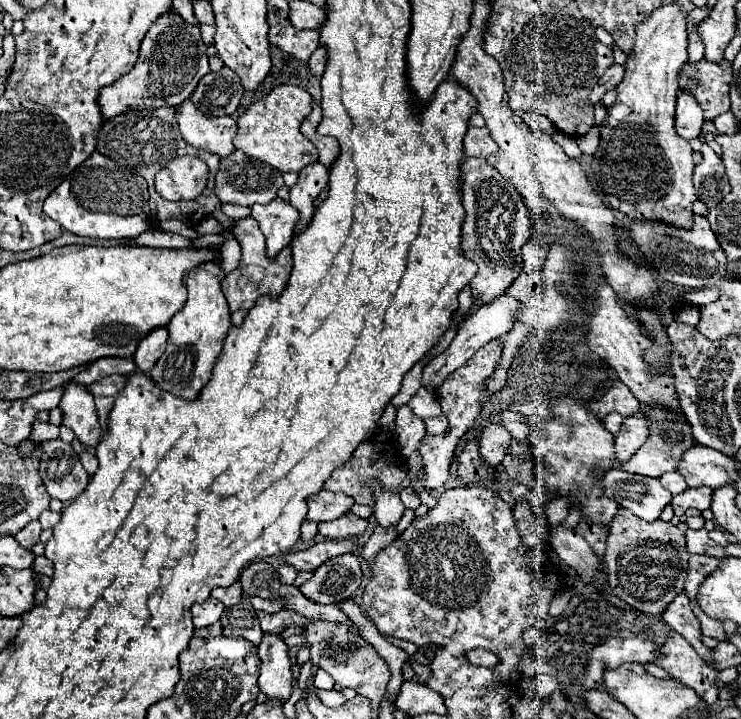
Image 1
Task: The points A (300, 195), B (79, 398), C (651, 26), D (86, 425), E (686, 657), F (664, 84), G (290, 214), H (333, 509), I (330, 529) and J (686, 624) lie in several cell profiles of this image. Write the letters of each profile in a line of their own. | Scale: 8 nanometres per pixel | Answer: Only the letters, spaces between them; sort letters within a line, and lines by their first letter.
A
B D
C F
E
G
H
I
J

